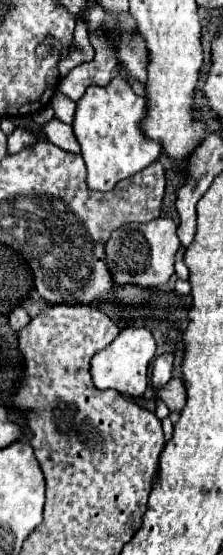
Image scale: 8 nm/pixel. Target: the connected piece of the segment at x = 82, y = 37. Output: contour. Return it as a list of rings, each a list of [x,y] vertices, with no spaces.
[[[84,21],[76,23],[76,33],[74,33],[74,41],[72,41],[72,49],[66,57],[60,59],[58,63],[58,71],[60,71],[60,81],[70,73],[70,69],[88,63],[94,59],[94,47],[88,39],[88,29],[84,25]]]

